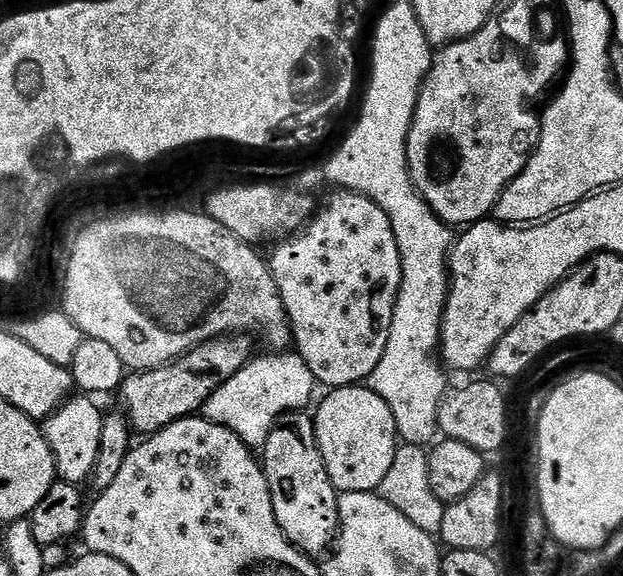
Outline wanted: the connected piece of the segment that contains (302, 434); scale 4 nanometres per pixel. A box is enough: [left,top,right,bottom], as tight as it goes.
[263,412,339,556]

